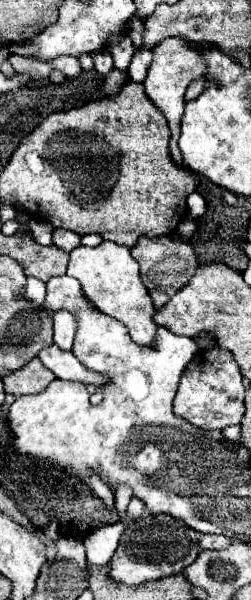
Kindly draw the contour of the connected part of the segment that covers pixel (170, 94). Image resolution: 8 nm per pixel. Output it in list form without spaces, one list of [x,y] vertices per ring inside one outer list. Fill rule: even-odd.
[[[165,38],[161,44],[157,44],[153,48],[153,62],[149,64],[149,72],[147,72],[147,78],[145,78],[143,86],[145,86],[147,98],[163,112],[163,116],[169,122],[173,156],[179,156],[177,154],[177,140],[179,140],[179,124],[181,124],[183,108],[185,108],[185,98],[183,98],[185,90],[193,80],[201,78],[203,74],[205,74],[203,58],[195,50],[191,50],[185,40],[181,40],[181,38]]]

